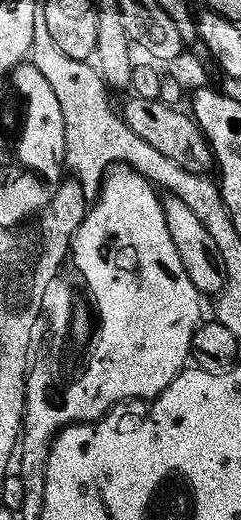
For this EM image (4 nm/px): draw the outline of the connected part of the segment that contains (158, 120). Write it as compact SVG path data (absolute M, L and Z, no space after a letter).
M137 97L130 99L124 109L122 108L122 116L134 134L186 170L203 175L211 174L215 170L214 153L193 116L187 112L184 114L183 110L170 107L160 100L144 100Z

